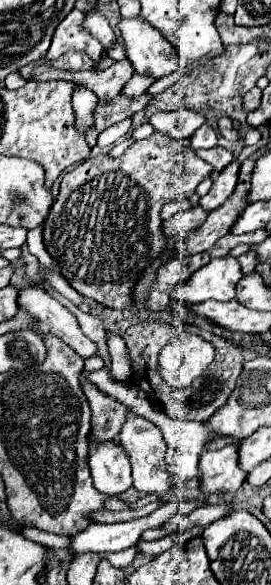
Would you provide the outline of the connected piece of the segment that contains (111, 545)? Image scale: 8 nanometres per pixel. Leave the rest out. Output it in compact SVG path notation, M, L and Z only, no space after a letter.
M200 500L166 502L156 512L144 518L136 518L130 522L118 522L118 524L90 524L84 532L72 538L72 550L74 552L96 552L96 554L126 550L140 540L140 534L144 530L160 526L170 516L174 516L178 510L182 514L190 514L198 506L198 502Z

